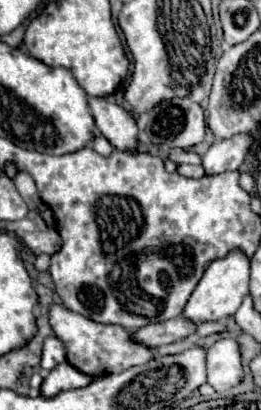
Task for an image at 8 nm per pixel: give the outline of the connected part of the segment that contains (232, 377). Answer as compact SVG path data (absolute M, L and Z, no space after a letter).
M222 338L206 350L208 384L216 392L226 392L242 380L242 364L236 340Z

